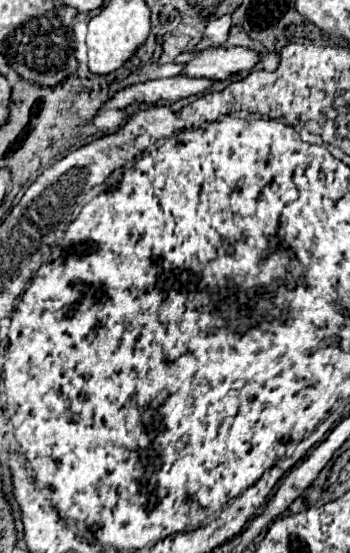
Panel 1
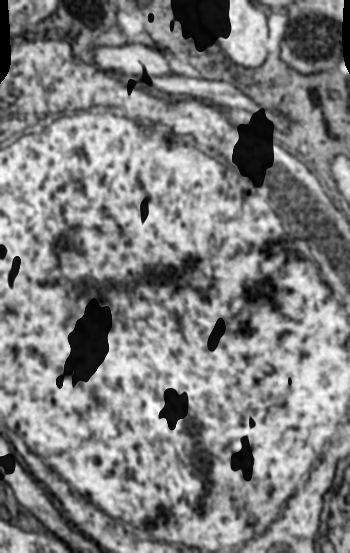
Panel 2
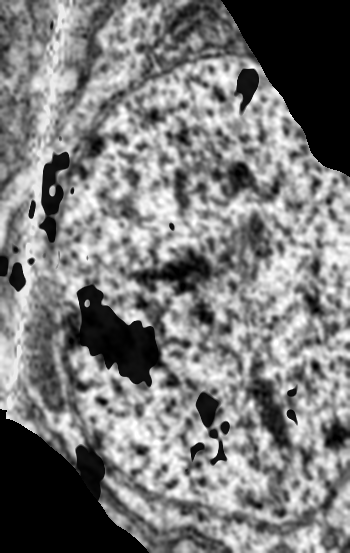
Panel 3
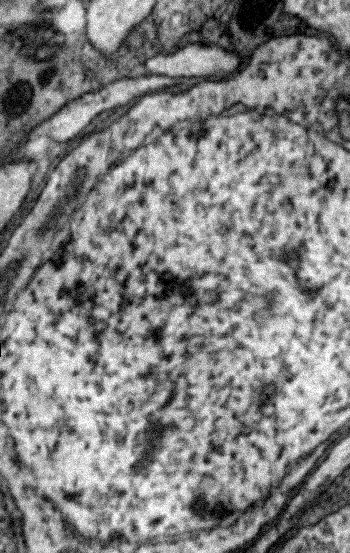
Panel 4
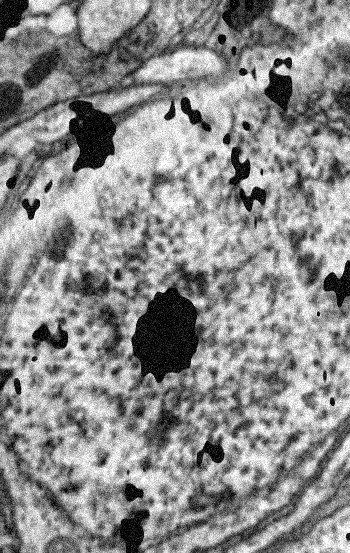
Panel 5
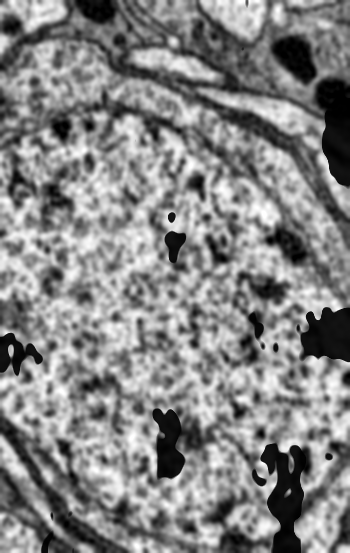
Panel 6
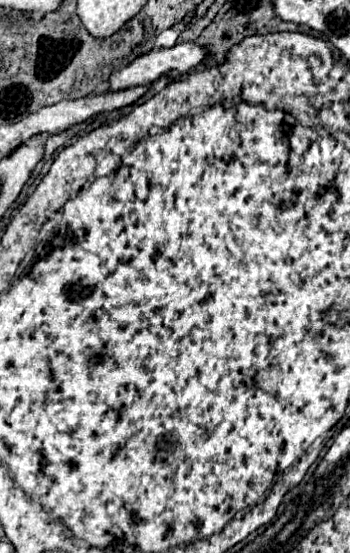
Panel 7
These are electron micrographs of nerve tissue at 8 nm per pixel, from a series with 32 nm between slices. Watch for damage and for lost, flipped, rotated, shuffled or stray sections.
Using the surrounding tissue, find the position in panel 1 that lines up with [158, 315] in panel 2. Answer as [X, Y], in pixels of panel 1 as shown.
[187, 322]

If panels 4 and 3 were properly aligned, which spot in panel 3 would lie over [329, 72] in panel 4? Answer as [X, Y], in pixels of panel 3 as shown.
[152, 16]

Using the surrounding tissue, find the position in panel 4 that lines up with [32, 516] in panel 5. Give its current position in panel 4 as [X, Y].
[37, 532]

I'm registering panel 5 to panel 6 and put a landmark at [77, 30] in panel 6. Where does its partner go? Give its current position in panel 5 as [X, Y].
[260, 35]

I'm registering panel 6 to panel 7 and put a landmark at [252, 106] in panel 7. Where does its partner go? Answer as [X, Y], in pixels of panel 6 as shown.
[93, 109]

